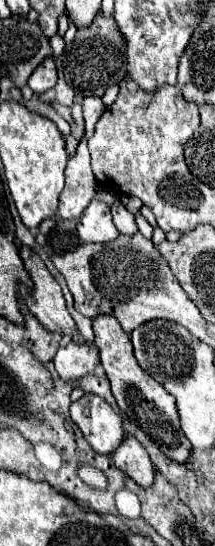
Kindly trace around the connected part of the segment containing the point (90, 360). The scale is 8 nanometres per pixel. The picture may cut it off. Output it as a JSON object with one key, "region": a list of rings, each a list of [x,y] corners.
{"region":[[[69,342],[61,346],[55,354],[55,370],[59,372],[61,380],[75,382],[87,374],[95,374],[99,370],[99,354],[97,348],[89,344],[75,344]]]}

